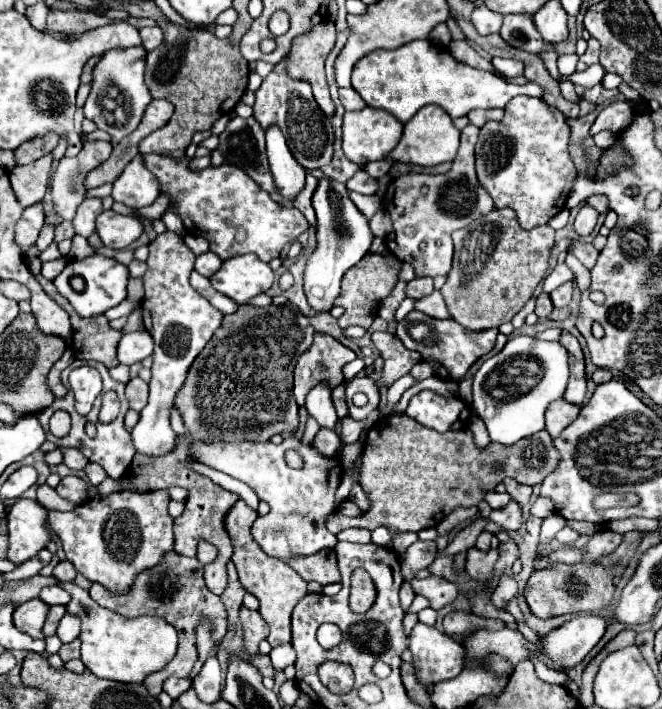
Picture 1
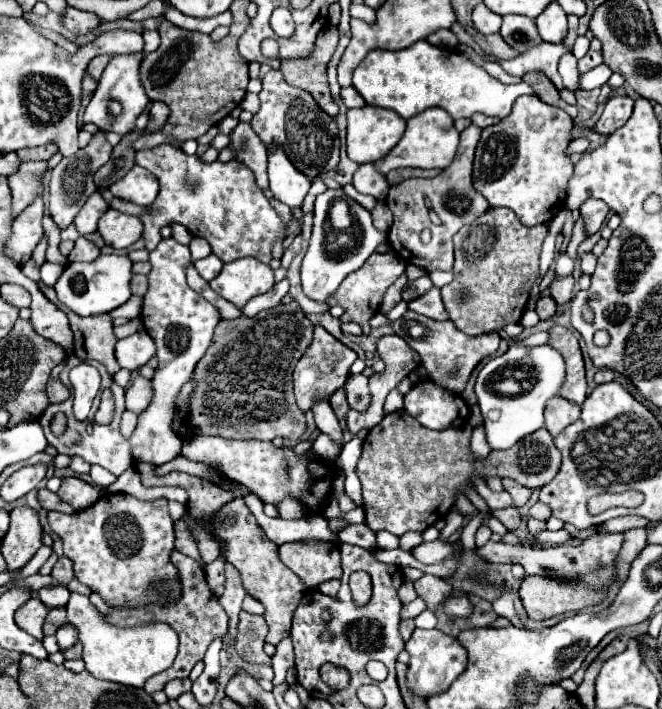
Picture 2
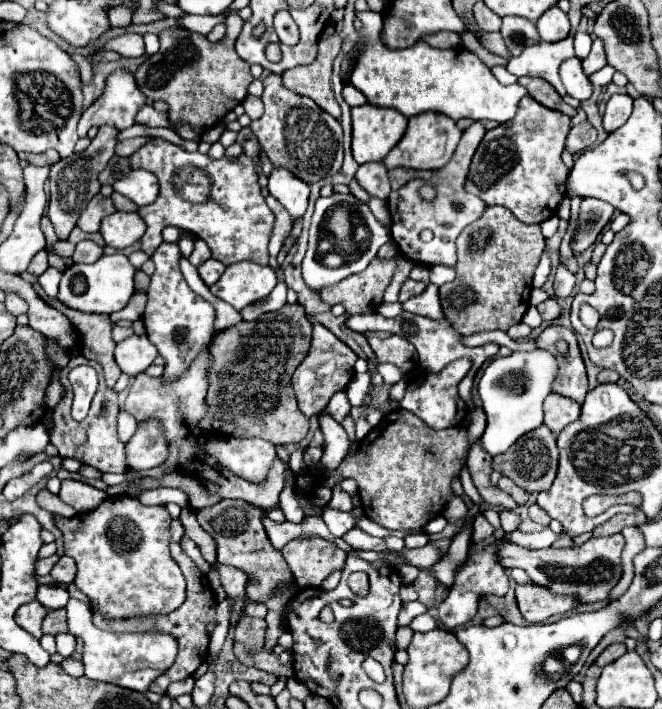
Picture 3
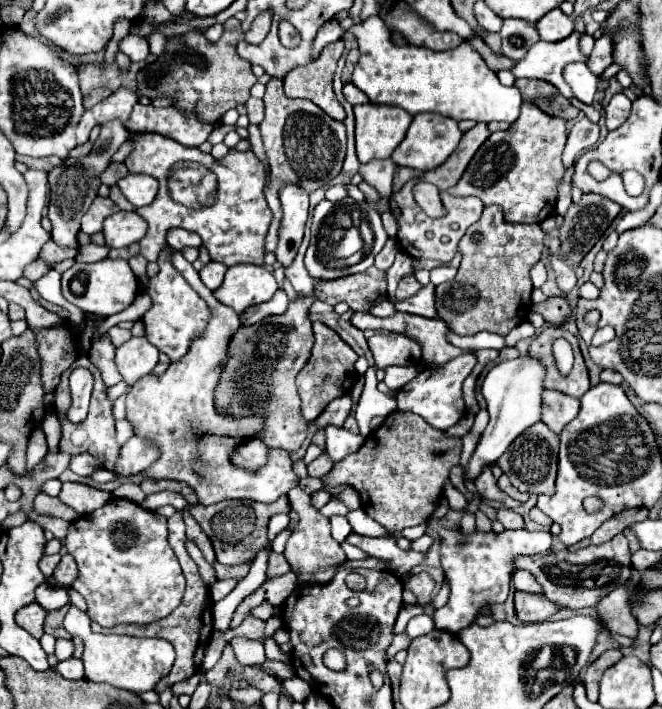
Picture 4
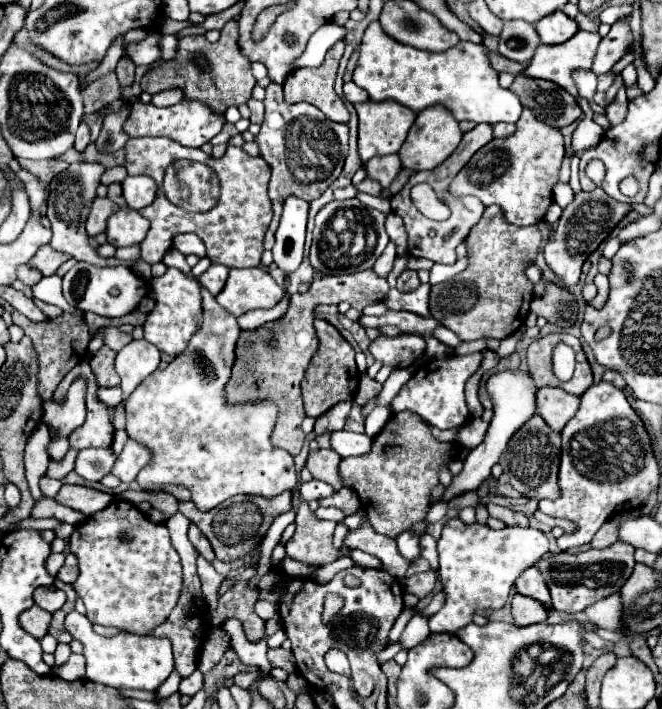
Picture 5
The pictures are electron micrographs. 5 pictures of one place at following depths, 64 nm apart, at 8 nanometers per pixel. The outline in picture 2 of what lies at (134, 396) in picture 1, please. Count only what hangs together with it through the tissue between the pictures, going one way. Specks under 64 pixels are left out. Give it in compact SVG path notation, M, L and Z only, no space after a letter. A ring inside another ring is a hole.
M136 376L126 392L126 410L134 414L142 414L152 400L152 384L144 376Z

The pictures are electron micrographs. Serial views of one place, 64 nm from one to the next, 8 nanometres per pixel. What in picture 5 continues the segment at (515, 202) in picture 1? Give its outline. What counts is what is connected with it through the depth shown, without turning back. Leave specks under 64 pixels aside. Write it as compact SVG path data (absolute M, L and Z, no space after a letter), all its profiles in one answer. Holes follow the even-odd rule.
M528 108L518 120L518 130L506 140L490 140L480 148L470 162L454 176L450 192L454 196L476 196L486 206L500 206L508 222L516 226L538 224L550 202L552 186L558 182L560 164L564 158L564 138L560 130L540 124Z

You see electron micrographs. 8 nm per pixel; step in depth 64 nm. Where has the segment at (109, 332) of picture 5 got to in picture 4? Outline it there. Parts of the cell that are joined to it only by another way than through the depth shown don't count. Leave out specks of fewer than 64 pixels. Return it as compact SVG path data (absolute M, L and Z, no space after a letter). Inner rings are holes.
M112 326L112 328L108 330L108 336L110 336L110 340L112 340L112 344L114 344L116 348L132 338L130 330L122 330L122 328L118 328L118 326Z

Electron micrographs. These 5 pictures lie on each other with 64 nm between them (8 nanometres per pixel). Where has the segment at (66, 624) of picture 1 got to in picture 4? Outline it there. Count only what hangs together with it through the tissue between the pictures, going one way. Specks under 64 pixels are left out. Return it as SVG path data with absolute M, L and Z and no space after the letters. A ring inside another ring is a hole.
M56 640L54 656L58 658L58 662L62 662L62 660L68 660L72 656L72 650L74 650L72 640Z

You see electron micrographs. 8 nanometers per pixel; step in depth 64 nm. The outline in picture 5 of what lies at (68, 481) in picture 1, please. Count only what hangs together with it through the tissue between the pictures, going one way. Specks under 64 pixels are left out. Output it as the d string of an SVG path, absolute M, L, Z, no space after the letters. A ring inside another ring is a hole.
M64 484L60 488L60 492L54 496L54 500L72 508L72 510L82 512L84 516L94 516L96 512L104 510L114 500L114 496L100 492L100 490L94 490L94 488Z

